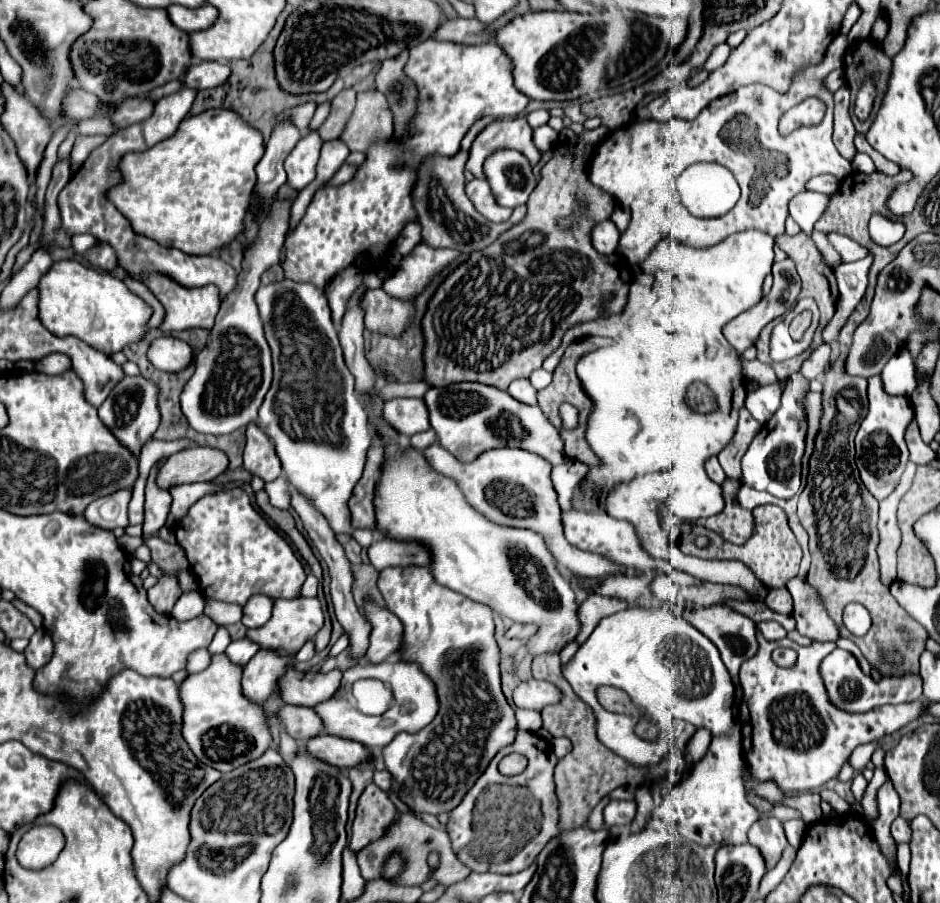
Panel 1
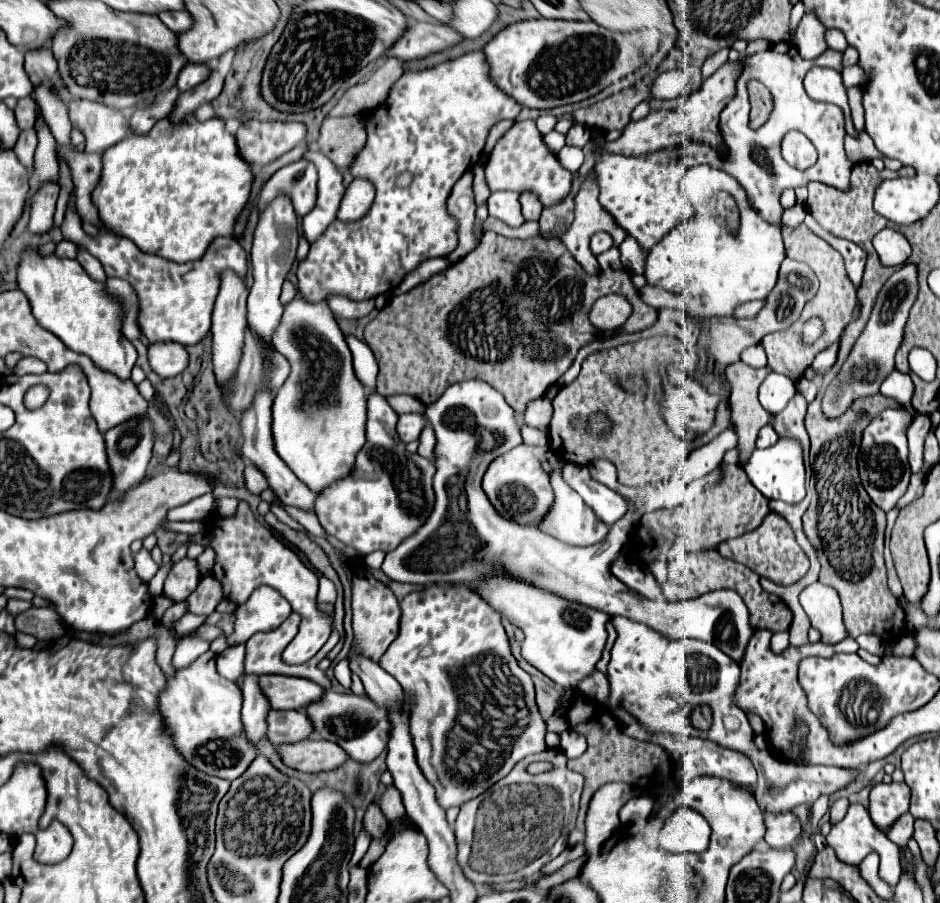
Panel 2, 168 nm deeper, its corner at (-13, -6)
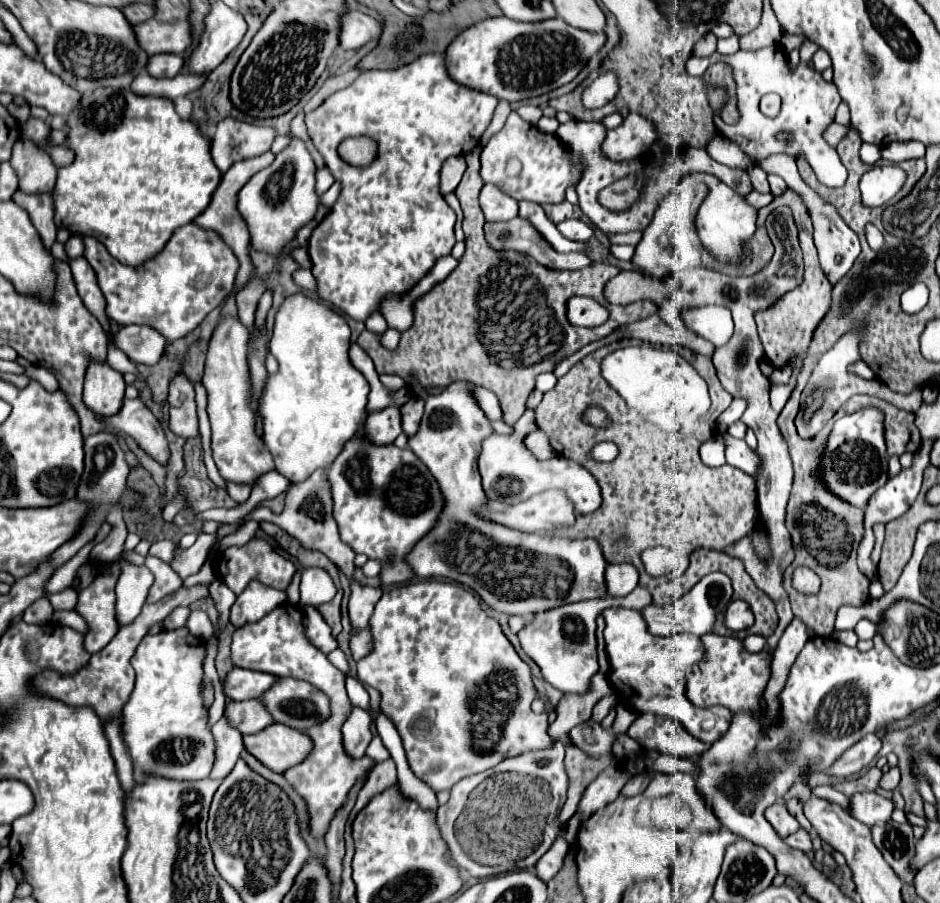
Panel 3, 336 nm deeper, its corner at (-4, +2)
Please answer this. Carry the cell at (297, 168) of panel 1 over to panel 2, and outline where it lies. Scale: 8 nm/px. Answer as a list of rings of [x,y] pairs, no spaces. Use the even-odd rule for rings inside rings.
[[[298,160],[292,162],[278,172],[270,176],[270,180],[262,188],[260,196],[260,210],[278,194],[278,192],[288,192],[292,198],[292,204],[296,208],[298,216],[308,214],[316,202],[316,166],[310,160]]]

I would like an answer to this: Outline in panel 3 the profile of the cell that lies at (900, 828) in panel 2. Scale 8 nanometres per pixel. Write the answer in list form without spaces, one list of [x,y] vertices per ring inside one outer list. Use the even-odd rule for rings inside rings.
[[[861,792],[849,796],[849,812],[855,820],[873,826],[875,822],[891,820],[893,802],[877,792]]]

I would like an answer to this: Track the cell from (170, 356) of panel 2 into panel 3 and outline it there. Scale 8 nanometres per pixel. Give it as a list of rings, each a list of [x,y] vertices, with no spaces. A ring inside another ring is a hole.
[[[123,326],[117,334],[113,334],[113,344],[129,358],[139,364],[153,366],[165,350],[165,338],[153,330],[151,326]]]

